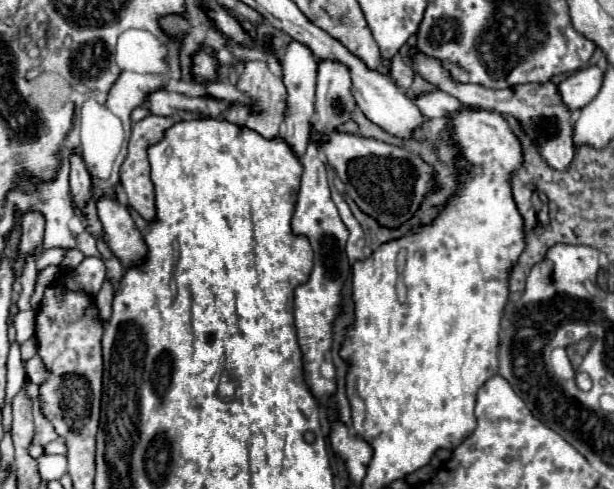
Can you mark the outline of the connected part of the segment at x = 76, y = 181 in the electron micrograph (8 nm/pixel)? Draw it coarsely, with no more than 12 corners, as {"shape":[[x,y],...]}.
{"shape":[[70,154],[70,192],[78,206],[90,198],[90,172]]}

